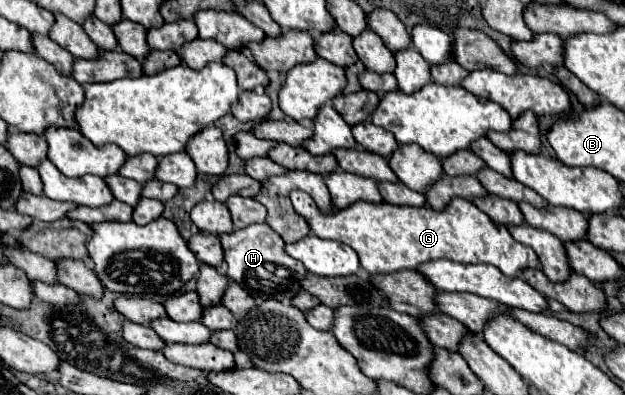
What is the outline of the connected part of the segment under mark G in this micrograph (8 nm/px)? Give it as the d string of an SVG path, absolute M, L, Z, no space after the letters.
M294 189L290 193L290 199L296 213L308 221L310 231L316 237L334 239L350 245L358 253L360 265L368 273L394 273L402 269L416 269L420 263L432 259L490 263L508 277L516 277L526 267L540 267L536 253L530 247L514 241L506 225L492 221L472 201L466 201L462 197L454 197L442 211L434 211L430 207L392 205L386 201L356 201L354 205L346 209L334 209L332 213L322 213L312 197L300 189Z

